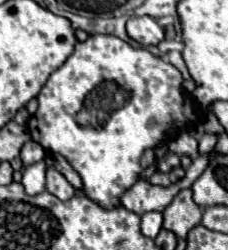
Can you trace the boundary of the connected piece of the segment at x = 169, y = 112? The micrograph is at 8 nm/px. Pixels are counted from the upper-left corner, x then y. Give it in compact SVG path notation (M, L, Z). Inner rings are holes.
M91 35L87 41L75 45L73 55L41 87L37 95L39 109L33 115L35 129L29 135L47 153L61 153L71 163L91 201L113 209L121 205L121 195L139 179L139 161L145 149L155 149L165 133L187 129L197 123L197 119L203 119L203 111L193 105L193 99L181 89L181 83L181 73L147 49L131 47L113 35Z

